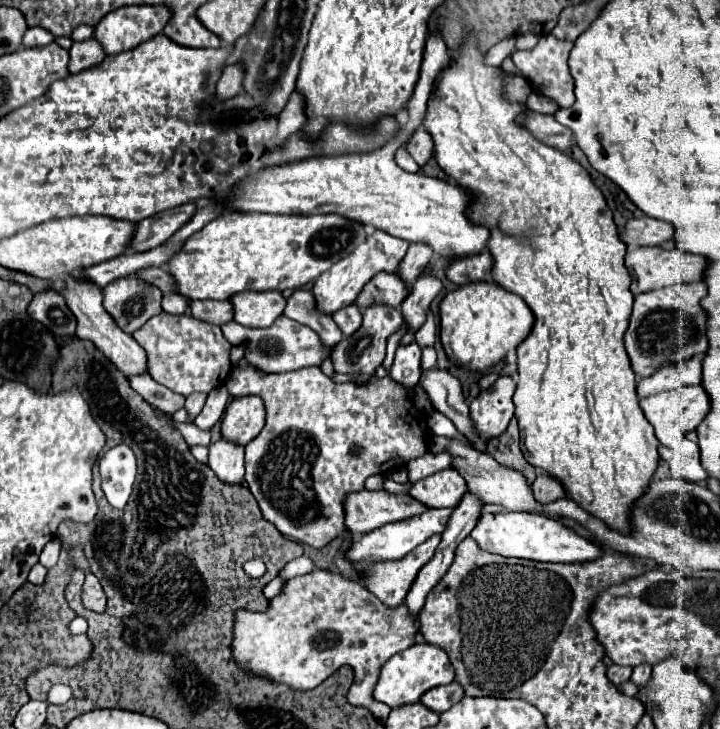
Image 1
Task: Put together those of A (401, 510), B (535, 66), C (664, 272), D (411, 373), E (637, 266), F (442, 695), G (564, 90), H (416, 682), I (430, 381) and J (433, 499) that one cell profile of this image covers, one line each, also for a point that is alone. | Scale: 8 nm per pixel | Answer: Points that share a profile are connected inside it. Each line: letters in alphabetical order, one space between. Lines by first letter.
A
B G
C E
D
F
H
I
J

